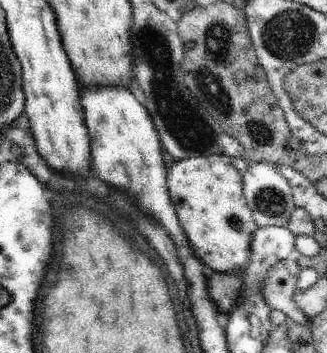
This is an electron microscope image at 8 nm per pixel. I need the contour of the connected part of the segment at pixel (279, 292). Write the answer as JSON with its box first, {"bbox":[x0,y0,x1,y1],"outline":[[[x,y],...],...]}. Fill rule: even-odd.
{"bbox":[262,254,309,325],"outline":[[[296,254],[280,260],[268,270],[268,277],[262,287],[262,297],[272,310],[284,312],[291,322],[309,325],[305,313],[292,298],[301,271]]]}

